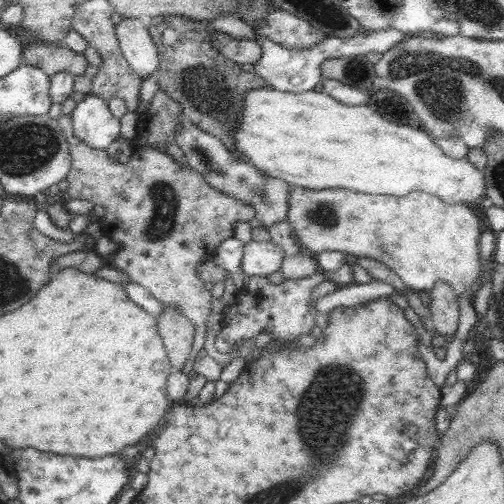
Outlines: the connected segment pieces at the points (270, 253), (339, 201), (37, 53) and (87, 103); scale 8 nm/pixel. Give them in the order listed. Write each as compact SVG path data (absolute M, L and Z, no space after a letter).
M254 241L243 246L241 269L250 276L267 276L276 272L285 259L282 247L271 241Z
M291 186L289 191L287 221L289 222L293 237L304 251L319 254L324 250L339 250L348 255L373 258L378 262L382 262L382 264L386 264L390 270L393 270L401 278L401 281L404 284L407 284L409 288L412 288L417 292L429 292L436 282L444 281L452 287L452 290L458 298L464 293L474 293L474 290L476 290L481 283L482 263L480 262L479 238L485 226L480 211L470 209L467 204L444 204L440 198L436 198L436 196L432 196L432 194L426 194L426 192L420 192L420 190L410 192L410 194L406 194L406 196L386 196L386 194L356 194L356 192L352 192L352 190L344 190L344 188L340 188L340 190L310 190L299 186Z
M31 42L25 49L25 60L26 64L39 66L50 76L56 76L63 70L83 75L85 72L90 72L90 63L83 53L74 52L62 45Z
M88 94L72 112L75 134L93 147L106 152L122 134L122 122L110 108L109 101Z

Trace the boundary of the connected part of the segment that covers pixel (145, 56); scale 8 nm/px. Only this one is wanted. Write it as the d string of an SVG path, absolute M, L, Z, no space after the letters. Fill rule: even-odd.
M125 17L117 24L117 33L126 58L142 77L157 75L161 67L161 52L153 39L146 19Z

